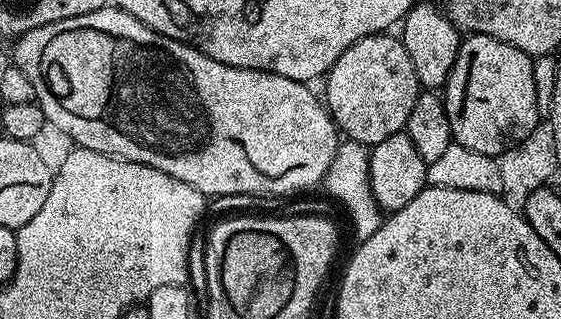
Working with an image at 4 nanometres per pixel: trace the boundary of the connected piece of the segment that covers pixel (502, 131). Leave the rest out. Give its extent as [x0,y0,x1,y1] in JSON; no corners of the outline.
[443,36,539,159]

